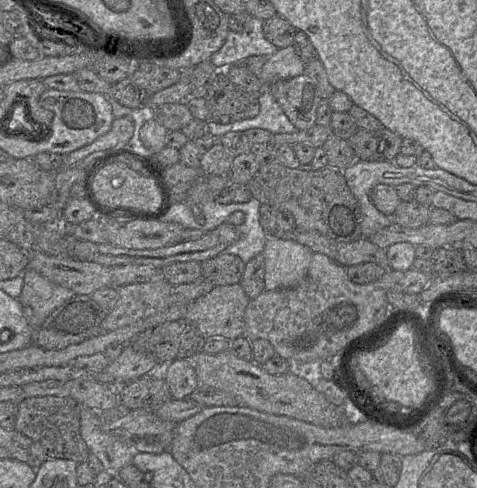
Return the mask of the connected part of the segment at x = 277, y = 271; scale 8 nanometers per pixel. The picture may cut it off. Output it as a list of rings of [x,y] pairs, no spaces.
[[[268,235],[262,254],[265,290],[276,290],[295,287],[304,280],[313,251],[293,240]]]

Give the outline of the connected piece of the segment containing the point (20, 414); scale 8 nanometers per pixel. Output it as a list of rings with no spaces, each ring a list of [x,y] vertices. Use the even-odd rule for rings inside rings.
[[[70,396],[23,398],[18,402],[15,430],[38,442],[48,459],[68,459],[77,464],[87,462],[89,450],[80,433],[82,405]]]

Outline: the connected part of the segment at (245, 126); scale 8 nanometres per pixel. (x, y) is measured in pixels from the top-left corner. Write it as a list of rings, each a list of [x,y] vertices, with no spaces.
[[[266,87],[258,95],[258,102],[260,112],[255,118],[227,125],[208,122],[209,132],[214,137],[220,138],[228,132],[245,132],[252,128],[264,129],[272,134],[293,133],[297,131]]]

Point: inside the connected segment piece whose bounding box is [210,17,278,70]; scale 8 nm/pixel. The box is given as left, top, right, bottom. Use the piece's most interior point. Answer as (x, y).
(238, 46)

